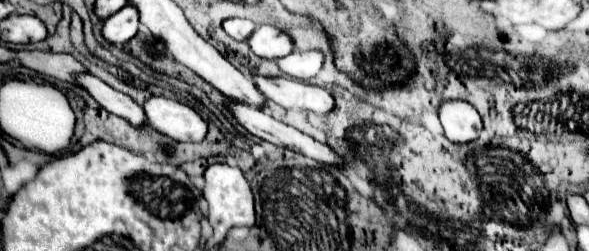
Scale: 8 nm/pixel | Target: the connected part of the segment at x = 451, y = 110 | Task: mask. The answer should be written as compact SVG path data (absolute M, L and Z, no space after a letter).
M444 101L440 107L440 123L446 137L460 145L478 139L482 131L482 119L478 111L466 101Z

